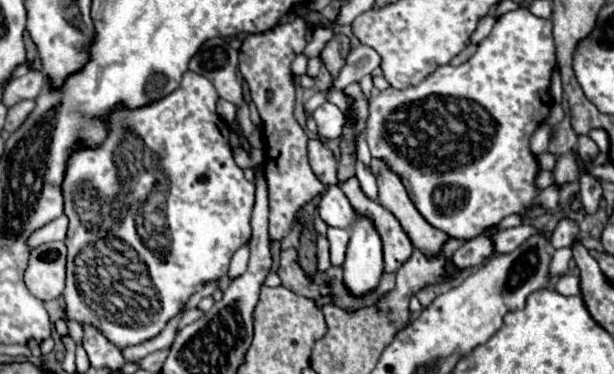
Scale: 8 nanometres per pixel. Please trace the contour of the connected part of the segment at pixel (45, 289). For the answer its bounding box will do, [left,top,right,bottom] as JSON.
[25,241,67,301]

